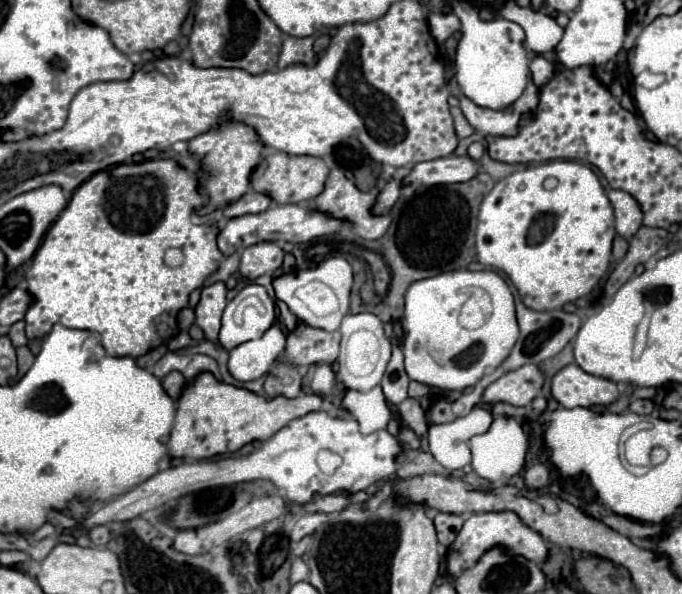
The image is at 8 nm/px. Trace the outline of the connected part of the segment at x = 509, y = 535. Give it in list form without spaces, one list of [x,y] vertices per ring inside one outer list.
[[[502,511],[502,513],[474,513],[470,515],[460,533],[456,535],[454,543],[450,545],[448,549],[448,557],[446,557],[446,563],[448,563],[448,573],[452,577],[458,577],[464,569],[470,569],[478,563],[478,559],[490,551],[492,547],[502,547],[508,555],[522,555],[534,563],[544,563],[546,557],[548,557],[548,547],[546,547],[546,541],[536,533],[532,531],[528,525],[524,525],[516,513],[512,511]]]

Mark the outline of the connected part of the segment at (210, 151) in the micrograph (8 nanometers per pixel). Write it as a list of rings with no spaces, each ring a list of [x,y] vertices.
[[[226,115],[218,121],[216,129],[210,129],[188,141],[190,153],[196,153],[202,159],[202,173],[206,177],[206,185],[202,185],[202,193],[208,197],[208,203],[198,211],[200,215],[208,215],[218,207],[226,207],[228,203],[240,199],[250,185],[250,173],[256,169],[256,163],[262,159],[264,145],[260,143],[256,129],[238,121],[228,119]]]

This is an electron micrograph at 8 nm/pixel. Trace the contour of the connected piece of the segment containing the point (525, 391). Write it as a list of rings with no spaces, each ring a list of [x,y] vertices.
[[[524,365],[488,385],[482,401],[488,405],[504,401],[516,407],[524,407],[532,403],[532,399],[540,393],[542,385],[544,385],[544,375],[538,369],[538,365]]]

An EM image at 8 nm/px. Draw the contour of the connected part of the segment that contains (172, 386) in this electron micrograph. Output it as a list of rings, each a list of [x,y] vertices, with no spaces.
[[[172,371],[172,375],[166,375],[166,377],[162,379],[162,385],[164,385],[166,393],[168,393],[174,401],[178,401],[178,397],[180,397],[184,385],[186,385],[186,379],[184,379],[184,375],[180,375],[178,371]]]

